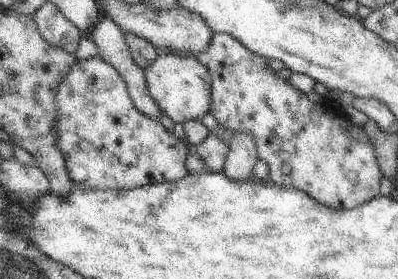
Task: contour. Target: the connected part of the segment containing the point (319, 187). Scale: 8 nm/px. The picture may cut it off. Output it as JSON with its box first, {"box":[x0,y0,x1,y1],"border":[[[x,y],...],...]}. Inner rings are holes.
{"box":[205,32,382,210],"border":[[[213,32],[205,52],[208,53],[206,66],[212,81],[208,113],[215,117],[223,129],[229,129],[233,134],[250,133],[254,137],[258,159],[269,166],[268,182],[304,191],[332,210],[350,210],[381,195],[379,180],[382,173],[376,160],[376,149],[365,130],[351,122],[342,109],[311,102],[288,80],[277,75],[267,63],[268,59],[253,53],[231,34]]]}

